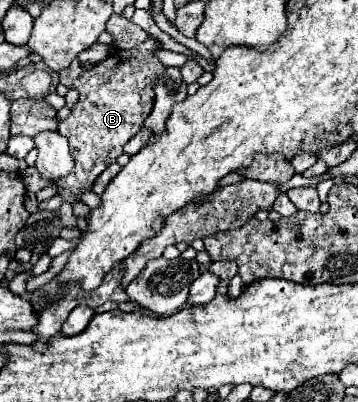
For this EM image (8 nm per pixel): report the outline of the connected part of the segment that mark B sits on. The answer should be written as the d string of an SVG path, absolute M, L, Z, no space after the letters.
M148 38L144 44L134 50L114 50L120 52L108 56L104 62L92 70L84 70L76 58L66 70L60 72L60 84L78 90L78 102L72 106L72 112L66 120L60 122L58 132L70 140L70 149L75 160L74 170L60 180L42 180L34 168L26 168L22 180L26 190L40 192L46 186L56 184L60 196L72 206L80 202L82 192L90 192L96 178L124 152L122 146L138 134L154 106L154 82L166 70L160 60L152 54L152 48L158 48L154 38Z

